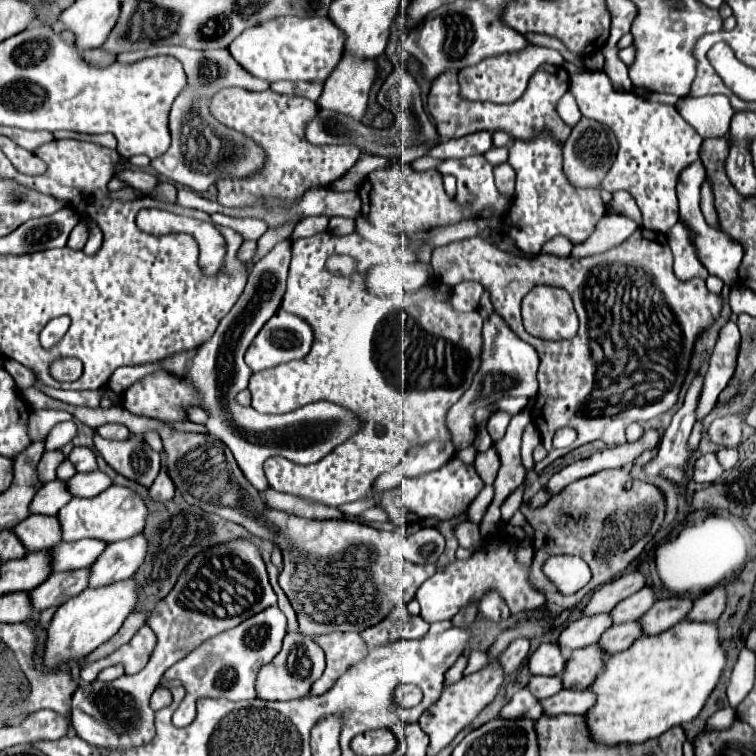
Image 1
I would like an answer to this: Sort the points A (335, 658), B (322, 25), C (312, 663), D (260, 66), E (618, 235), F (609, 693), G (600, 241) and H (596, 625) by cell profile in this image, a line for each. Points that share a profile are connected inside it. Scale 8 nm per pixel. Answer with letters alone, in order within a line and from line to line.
A
B D
C
E G
F
H

